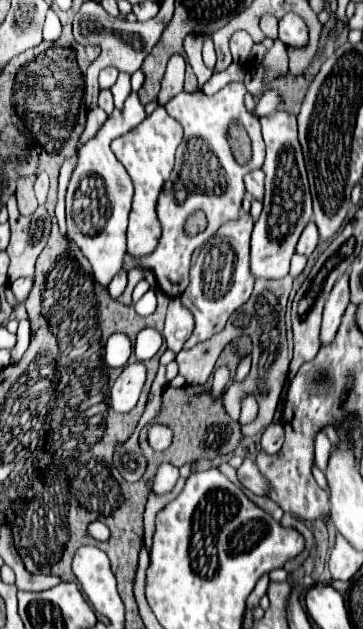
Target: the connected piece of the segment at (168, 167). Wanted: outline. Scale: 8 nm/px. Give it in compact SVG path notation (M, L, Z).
M158 105L156 111L148 115L134 131L118 137L112 143L114 155L118 155L118 161L122 161L122 165L126 167L136 189L132 211L130 211L130 225L128 225L128 253L134 257L148 255L150 251L154 251L154 245L158 245L160 223L158 217L154 215L154 207L162 191L162 185L166 183L174 167L174 153L180 141L182 141L182 125L174 121L162 105Z

